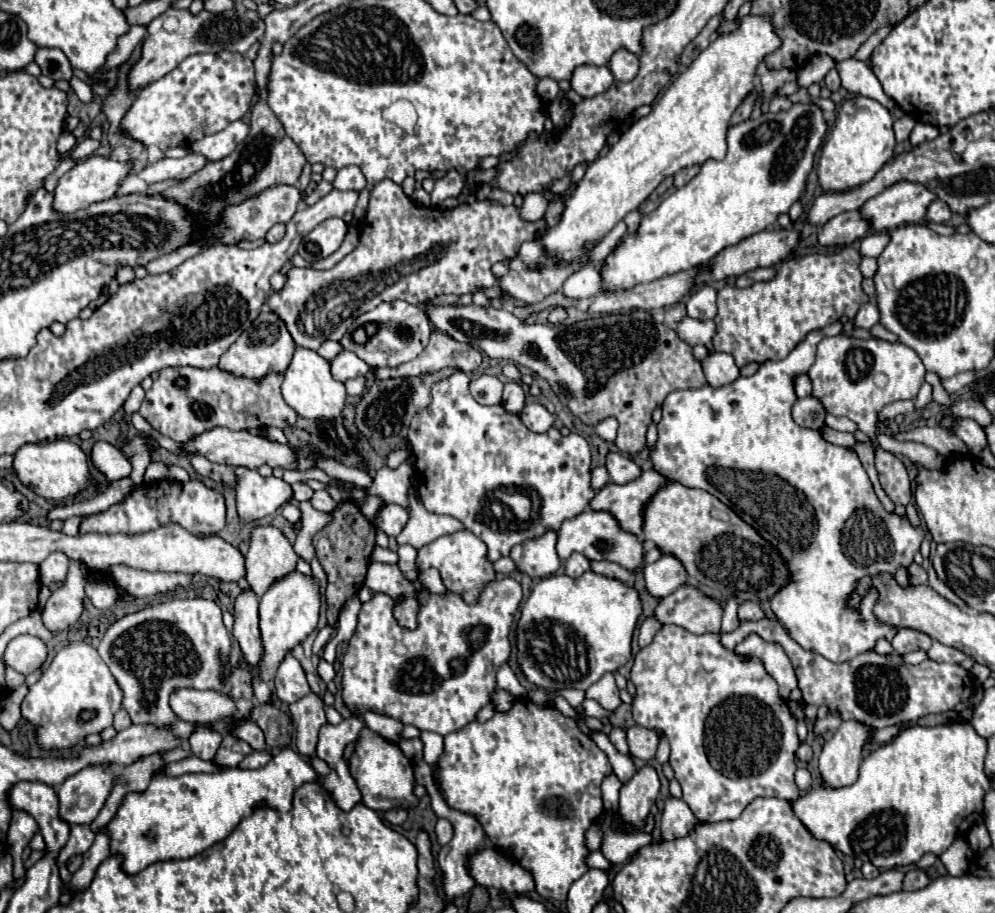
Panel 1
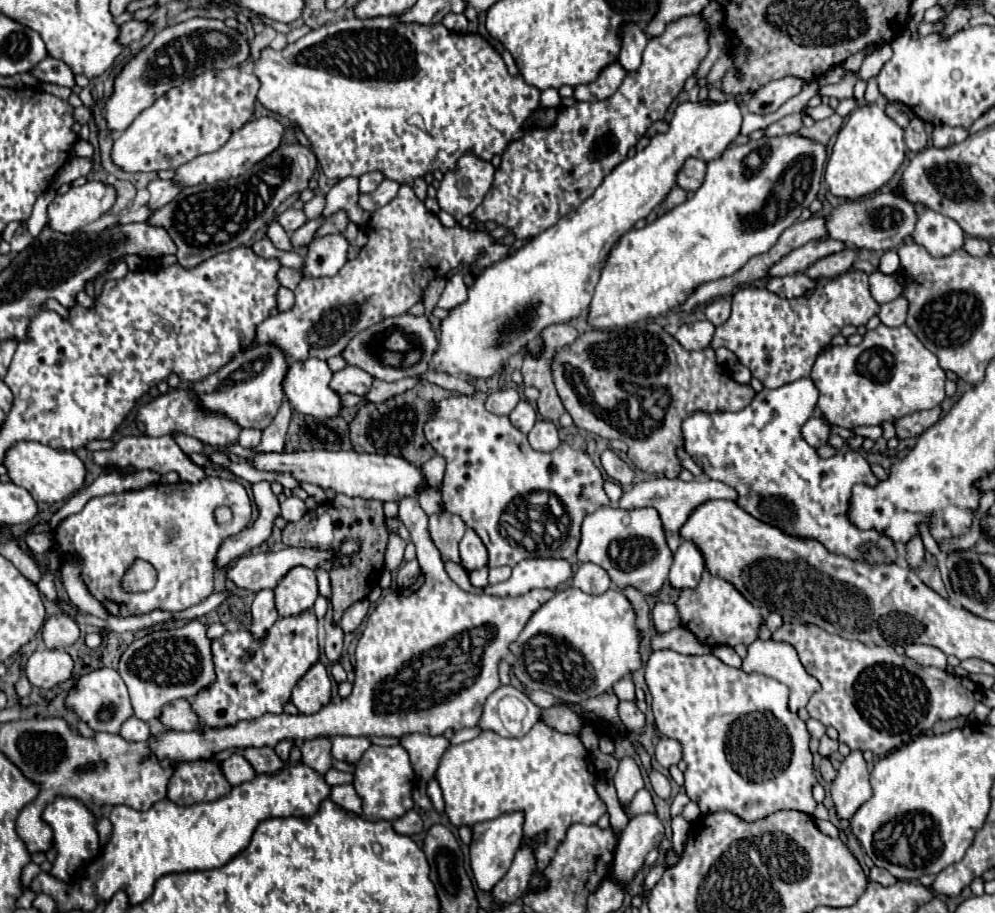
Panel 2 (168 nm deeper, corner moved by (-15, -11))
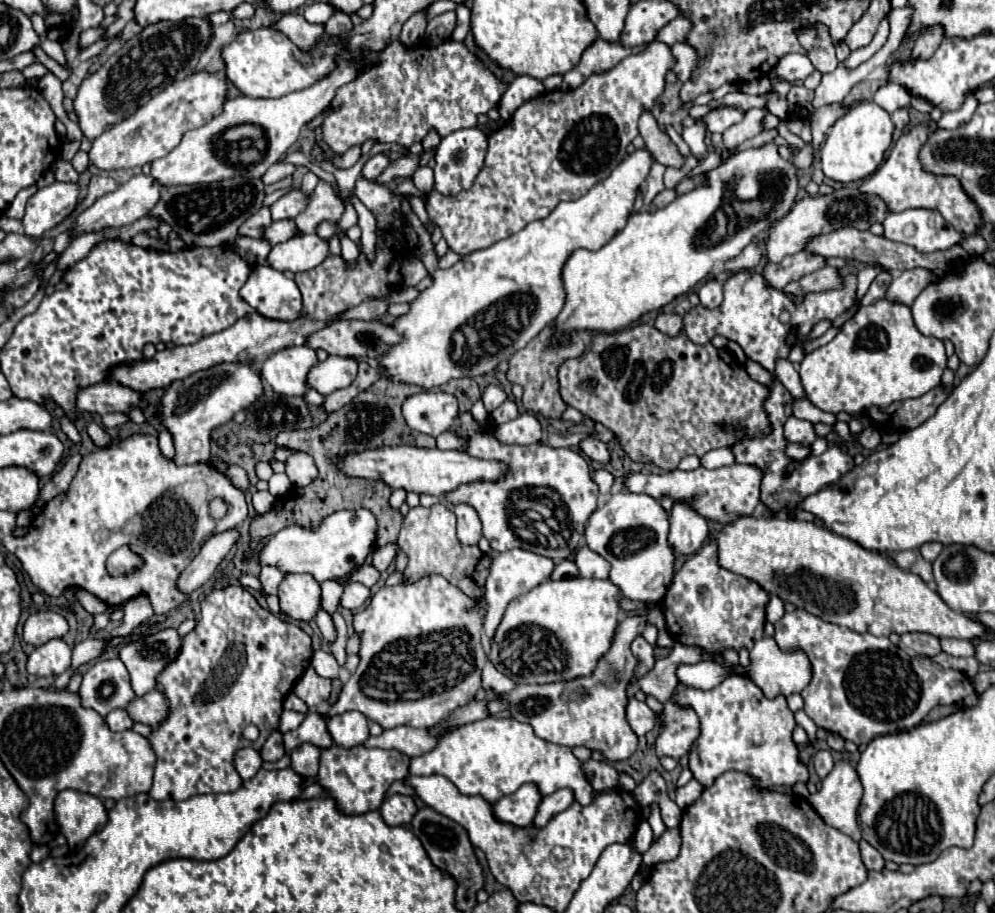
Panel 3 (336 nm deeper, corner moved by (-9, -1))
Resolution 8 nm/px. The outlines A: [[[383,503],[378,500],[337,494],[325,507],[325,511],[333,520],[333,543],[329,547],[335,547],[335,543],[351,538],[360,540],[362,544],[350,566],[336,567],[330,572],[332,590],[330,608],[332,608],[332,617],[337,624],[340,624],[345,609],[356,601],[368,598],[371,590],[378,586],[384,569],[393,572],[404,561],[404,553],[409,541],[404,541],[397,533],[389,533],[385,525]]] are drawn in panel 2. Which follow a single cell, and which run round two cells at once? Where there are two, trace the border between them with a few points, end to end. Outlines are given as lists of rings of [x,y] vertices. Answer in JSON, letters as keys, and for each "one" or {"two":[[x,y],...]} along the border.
{"A":{"two":[[390,533],[386,538],[387,543],[383,555],[384,568]]}}

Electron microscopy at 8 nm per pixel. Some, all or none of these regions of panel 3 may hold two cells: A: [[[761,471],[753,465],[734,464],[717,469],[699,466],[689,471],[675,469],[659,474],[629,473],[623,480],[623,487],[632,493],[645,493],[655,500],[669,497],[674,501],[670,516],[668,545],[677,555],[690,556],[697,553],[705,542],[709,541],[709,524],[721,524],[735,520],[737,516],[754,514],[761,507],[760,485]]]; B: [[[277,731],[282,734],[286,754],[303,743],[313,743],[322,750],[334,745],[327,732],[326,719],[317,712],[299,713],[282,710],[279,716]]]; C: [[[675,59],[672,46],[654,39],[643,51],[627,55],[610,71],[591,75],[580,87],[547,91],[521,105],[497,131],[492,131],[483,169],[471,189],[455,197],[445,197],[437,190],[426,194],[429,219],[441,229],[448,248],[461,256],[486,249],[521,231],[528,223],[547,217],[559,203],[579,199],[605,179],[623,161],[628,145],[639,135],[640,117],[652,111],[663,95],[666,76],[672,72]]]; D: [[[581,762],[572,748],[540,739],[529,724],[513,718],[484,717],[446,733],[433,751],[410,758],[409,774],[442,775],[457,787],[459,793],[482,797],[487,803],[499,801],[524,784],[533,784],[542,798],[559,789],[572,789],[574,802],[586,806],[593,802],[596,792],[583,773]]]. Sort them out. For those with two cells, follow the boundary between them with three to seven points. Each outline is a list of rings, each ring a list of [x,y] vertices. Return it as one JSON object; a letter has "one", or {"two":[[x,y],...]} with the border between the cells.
{"A":{"two":[[674,503],[685,501],[709,522]]},"B":{"two":[[306,713],[303,720],[295,728],[287,730],[282,734]]},"C":"one","D":"one"}

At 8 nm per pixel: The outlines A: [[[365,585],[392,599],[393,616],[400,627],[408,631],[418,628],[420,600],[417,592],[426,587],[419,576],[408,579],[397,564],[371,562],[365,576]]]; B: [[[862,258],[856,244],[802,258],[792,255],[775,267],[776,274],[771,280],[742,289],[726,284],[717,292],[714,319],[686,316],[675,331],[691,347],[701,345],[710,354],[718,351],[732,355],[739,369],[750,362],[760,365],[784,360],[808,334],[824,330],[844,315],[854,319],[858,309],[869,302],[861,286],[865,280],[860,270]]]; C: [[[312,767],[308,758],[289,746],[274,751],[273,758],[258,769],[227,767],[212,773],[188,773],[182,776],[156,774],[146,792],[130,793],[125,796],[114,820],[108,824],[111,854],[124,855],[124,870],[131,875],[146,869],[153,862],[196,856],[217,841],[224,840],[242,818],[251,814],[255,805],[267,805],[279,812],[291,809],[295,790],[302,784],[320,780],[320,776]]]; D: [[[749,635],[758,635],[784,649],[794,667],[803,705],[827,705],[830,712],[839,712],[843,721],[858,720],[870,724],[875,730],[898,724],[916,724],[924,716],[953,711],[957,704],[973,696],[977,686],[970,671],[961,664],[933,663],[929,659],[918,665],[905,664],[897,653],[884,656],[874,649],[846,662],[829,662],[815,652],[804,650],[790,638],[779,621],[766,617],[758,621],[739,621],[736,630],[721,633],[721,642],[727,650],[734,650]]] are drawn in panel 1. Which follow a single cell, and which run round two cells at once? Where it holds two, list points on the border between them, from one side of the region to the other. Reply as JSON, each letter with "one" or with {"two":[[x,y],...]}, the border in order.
{"A":"one","B":{"two":[[713,319],[715,334],[712,342],[715,350]]},"C":"one","D":"one"}

